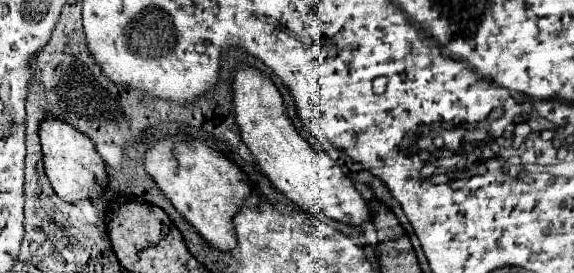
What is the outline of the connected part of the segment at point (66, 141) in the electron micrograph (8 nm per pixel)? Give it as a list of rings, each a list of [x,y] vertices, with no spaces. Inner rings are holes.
[[[46,119],[40,125],[40,143],[44,153],[46,175],[56,191],[56,195],[68,203],[76,203],[82,199],[98,199],[108,185],[108,173],[102,157],[98,155],[94,143],[82,135],[72,125],[60,119]]]

